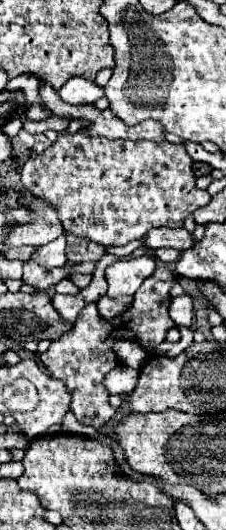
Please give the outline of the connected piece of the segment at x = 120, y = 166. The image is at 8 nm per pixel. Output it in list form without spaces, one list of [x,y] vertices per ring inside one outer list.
[[[78,131],[74,135],[60,133],[58,141],[50,149],[46,149],[38,157],[28,159],[24,163],[24,167],[22,167],[22,183],[26,185],[28,191],[34,193],[34,197],[50,203],[56,209],[58,219],[60,219],[60,223],[64,225],[64,229],[68,233],[78,235],[78,237],[86,237],[86,239],[90,239],[90,241],[94,241],[98,245],[104,245],[104,247],[108,247],[108,245],[126,245],[126,243],[130,243],[134,239],[144,237],[144,233],[148,233],[150,229],[156,229],[156,227],[178,227],[188,217],[188,213],[196,211],[202,205],[208,205],[208,201],[210,201],[210,195],[196,187],[196,177],[192,173],[192,159],[190,159],[190,155],[186,153],[186,149],[182,145],[168,143],[168,141],[164,141],[162,145],[156,145],[154,141],[130,141],[130,139],[114,139],[112,141],[112,139],[106,139],[106,137],[86,137],[82,131]]]

